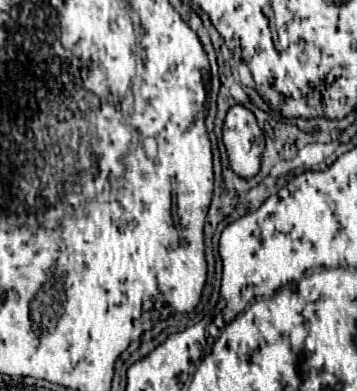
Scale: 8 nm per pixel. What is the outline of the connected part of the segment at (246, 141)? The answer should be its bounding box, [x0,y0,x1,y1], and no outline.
[223,105,265,179]

